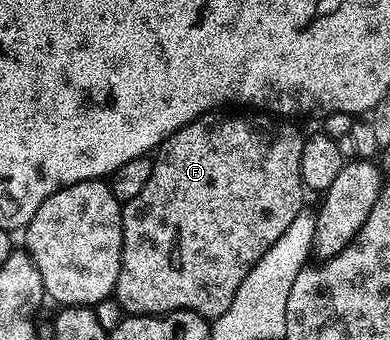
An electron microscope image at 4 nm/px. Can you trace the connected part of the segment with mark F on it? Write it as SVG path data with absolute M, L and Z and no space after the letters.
M225 113L201 115L166 137L152 156L151 181L143 185L143 193L139 193L139 197L135 197L131 202L122 206L123 249L115 292L117 304L121 307L122 312L131 315L163 315L171 311L194 311L204 319L210 321L218 319L223 313L227 313L231 301L235 301L235 293L239 285L243 285L249 270L290 234L289 226L296 221L297 214L300 213L301 206L305 203L305 195L307 196L307 188L301 183L301 170L299 169L306 136L300 135L295 128L288 127L285 124L288 122L285 121L248 123L245 119L236 119L233 115L221 114Z

